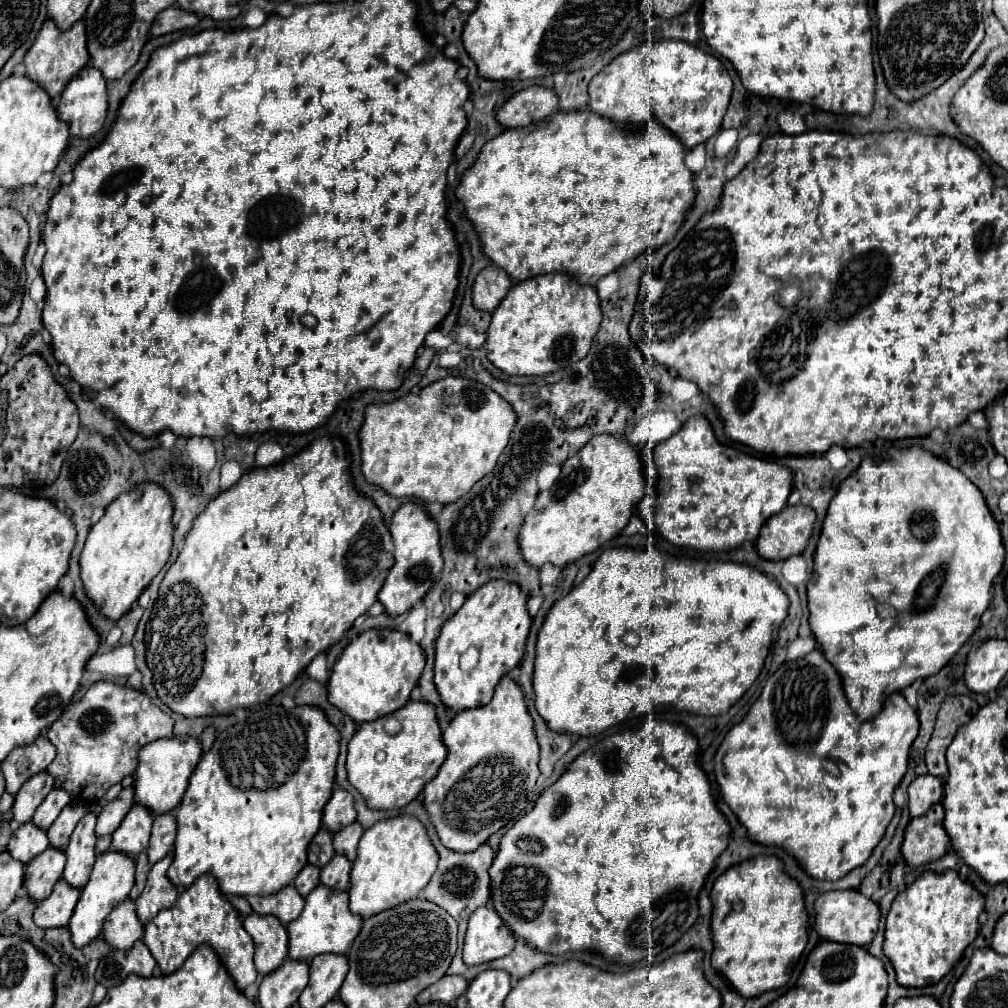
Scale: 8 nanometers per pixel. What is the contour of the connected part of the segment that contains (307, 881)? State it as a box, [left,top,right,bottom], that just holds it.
[294,865,320,897]

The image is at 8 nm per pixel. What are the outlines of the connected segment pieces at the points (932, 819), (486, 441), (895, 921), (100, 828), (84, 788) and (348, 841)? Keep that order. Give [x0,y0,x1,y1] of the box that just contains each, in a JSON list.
[[902,803,950,867],[360,377,516,503],[884,871,984,987],[96,787,134,837],[48,681,174,801],[334,821,364,861]]

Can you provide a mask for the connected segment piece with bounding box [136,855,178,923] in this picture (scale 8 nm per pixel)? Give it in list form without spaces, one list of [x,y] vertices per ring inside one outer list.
[[[166,855],[158,863],[154,863],[148,873],[146,887],[136,901],[138,917],[142,923],[148,923],[158,911],[172,907],[178,897],[176,887],[170,883],[170,879],[166,875],[170,863],[172,863],[172,855]]]

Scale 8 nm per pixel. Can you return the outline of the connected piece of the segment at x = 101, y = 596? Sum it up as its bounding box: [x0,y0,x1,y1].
[80,483,174,619]

